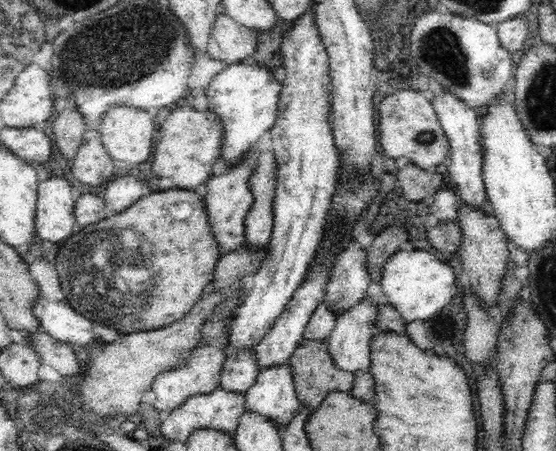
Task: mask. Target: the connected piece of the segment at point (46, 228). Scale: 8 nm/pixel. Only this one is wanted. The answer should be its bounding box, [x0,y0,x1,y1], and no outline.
[33,176,75,243]

